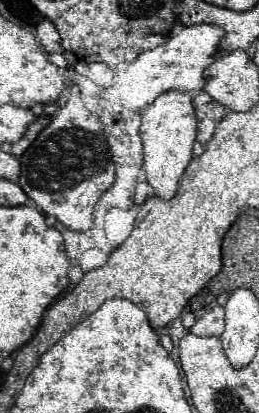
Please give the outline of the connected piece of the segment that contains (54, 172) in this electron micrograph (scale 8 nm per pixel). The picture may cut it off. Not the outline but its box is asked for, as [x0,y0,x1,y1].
[19,98,115,230]

